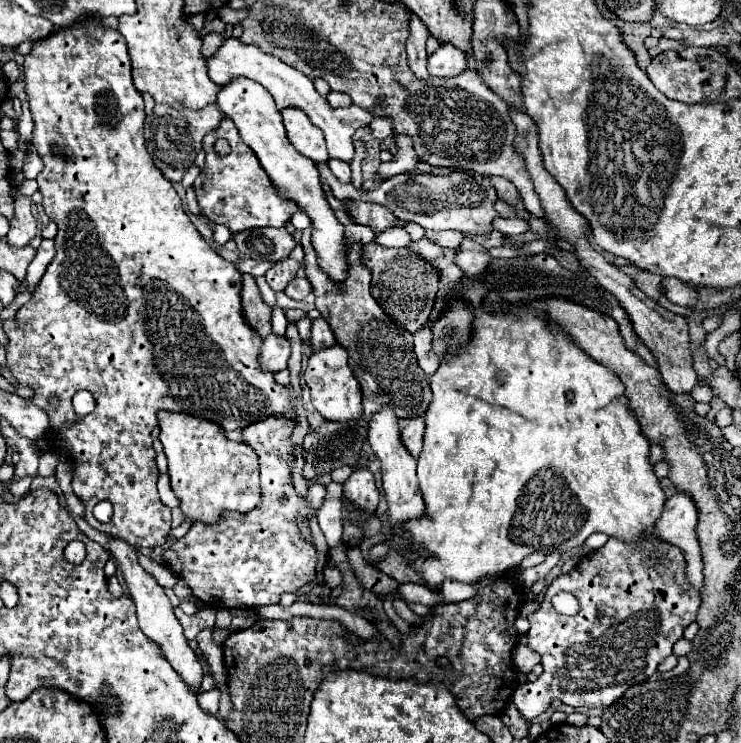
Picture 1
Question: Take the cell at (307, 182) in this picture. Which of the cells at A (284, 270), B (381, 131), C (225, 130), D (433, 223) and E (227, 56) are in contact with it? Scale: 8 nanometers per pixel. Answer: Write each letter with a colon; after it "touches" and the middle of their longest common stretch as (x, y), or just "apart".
A: apart
B: apart
C: touches (261, 164)
D: touches (318, 172)
E: touches (260, 84)

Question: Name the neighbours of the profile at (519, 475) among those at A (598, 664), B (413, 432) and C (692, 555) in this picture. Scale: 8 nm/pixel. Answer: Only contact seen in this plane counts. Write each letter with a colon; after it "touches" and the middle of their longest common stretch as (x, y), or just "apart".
A: touches (626, 543)
B: touches (423, 436)
C: touches (657, 521)

